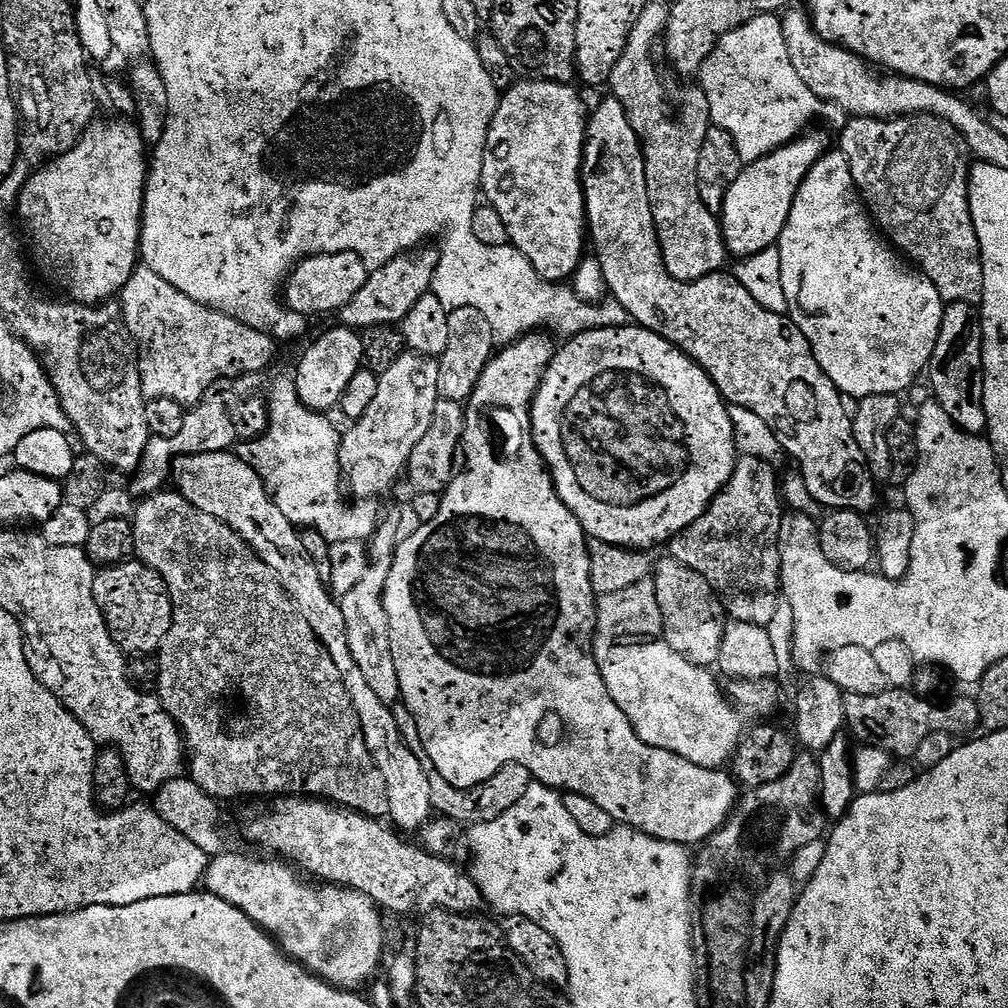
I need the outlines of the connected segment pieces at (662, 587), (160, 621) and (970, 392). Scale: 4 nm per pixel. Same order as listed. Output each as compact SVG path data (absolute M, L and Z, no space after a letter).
M671 558L655 561L654 579L658 606L664 619L664 640L691 664L715 665L720 659L726 623L724 604L719 594L712 589L710 582L706 582L706 578L702 578L702 574Z
M133 558L125 564L100 568L94 578L94 594L106 626L121 652L129 657L159 653L164 635L172 625L172 602L168 599L166 582L162 582L150 566Z
M954 302L945 307L936 349L926 369L926 380L927 376L932 383L931 395L958 427L964 432L977 434L987 429L984 409L984 335L977 305Z

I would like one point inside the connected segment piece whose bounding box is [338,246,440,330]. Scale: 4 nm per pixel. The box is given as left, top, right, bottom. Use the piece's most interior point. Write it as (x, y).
(391, 291)

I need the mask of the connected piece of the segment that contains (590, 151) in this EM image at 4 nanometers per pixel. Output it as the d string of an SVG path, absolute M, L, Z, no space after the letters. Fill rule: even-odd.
M607 98L587 117L588 139L584 148L584 209L588 215L587 231L590 244L596 247L600 276L609 288L611 299L627 310L639 327L658 334L675 344L714 382L729 405L737 404L753 411L770 426L783 448L783 455L793 460L795 467L821 509L852 511L868 514L879 502L878 481L870 470L862 446L854 438L852 416L844 405L844 396L818 366L806 334L787 315L771 312L754 298L751 287L743 279L721 270L697 280L676 280L666 270L660 239L656 233L654 210L646 186L644 149L630 126L630 118L614 98Z

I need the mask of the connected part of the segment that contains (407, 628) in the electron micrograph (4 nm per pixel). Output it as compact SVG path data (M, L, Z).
M539 331L530 332L515 340L513 344L501 347L493 355L491 362L482 370L482 378L478 378L478 386L474 394L466 401L464 410L464 433L460 439L458 467L452 474L448 488L440 496L438 514L434 518L423 521L417 532L401 539L396 545L396 556L390 566L390 574L384 587L384 605L390 618L390 642L394 654L394 670L398 670L398 686L403 707L414 714L414 722L418 722L418 734L422 734L422 746L426 746L426 754L430 754L430 762L434 762L434 770L450 782L455 788L473 788L498 774L502 766L517 764L526 766L532 772L535 783L545 784L553 790L563 790L582 794L582 798L590 798L617 825L626 828L636 828L642 834L658 838L671 844L703 845L715 832L723 826L736 809L738 803L738 784L727 771L719 767L708 767L695 764L670 750L651 748L630 726L630 718L618 710L614 698L610 698L610 690L606 690L606 682L602 682L602 674L598 670L596 655L592 646L596 638L596 606L598 597L592 590L590 582L590 558L588 557L589 541L578 518L561 502L556 493L556 486L544 463L544 458L536 449L536 441L532 438L532 406L536 392L544 381L544 372L554 355L554 343L548 336L540 336Z

